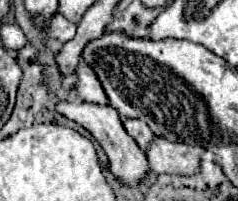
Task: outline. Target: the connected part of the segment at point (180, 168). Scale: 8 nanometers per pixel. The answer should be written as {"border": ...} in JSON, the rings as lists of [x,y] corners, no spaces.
{"border":[[[155,137],[151,149],[147,151],[149,167],[155,173],[173,175],[195,175],[199,173],[203,149],[199,145],[171,143],[163,137]]]}

